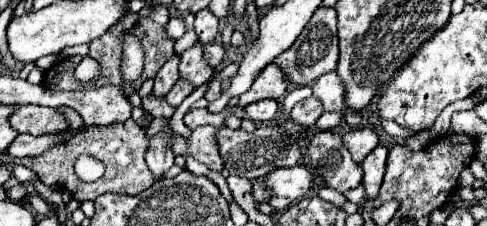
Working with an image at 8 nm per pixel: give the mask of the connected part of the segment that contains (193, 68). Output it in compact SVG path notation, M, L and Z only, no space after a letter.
M196 43L184 51L180 59L180 79L190 79L196 87L206 83L212 77L214 69L204 59L204 45Z

